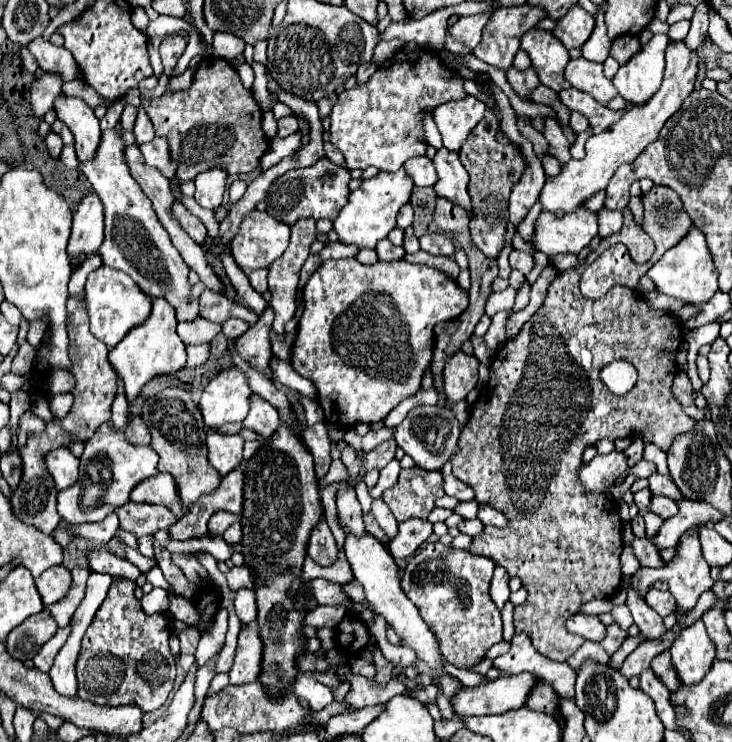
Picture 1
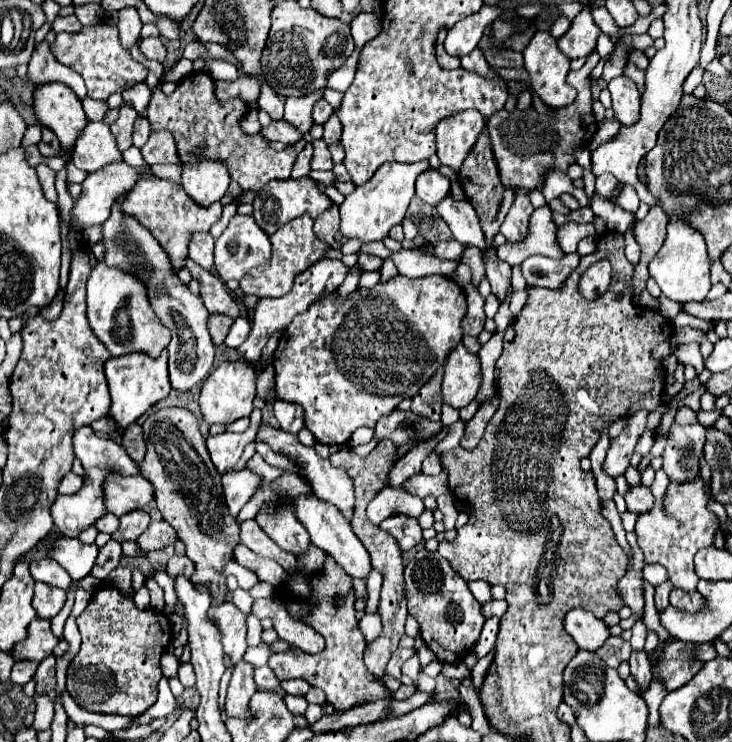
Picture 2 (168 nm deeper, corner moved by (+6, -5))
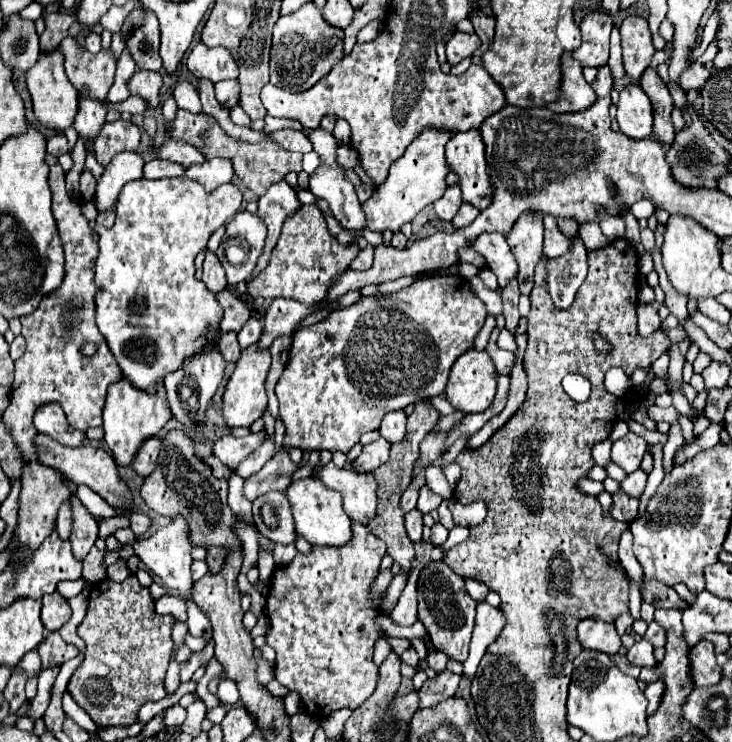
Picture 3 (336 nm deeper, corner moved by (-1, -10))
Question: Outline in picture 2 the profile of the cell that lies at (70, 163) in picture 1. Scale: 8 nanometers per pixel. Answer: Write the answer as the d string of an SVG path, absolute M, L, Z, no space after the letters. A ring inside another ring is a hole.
M73 161L67 163L67 181L69 181L69 183L83 183L85 177L87 177L87 173L81 171L81 169L77 169L77 167L73 165Z

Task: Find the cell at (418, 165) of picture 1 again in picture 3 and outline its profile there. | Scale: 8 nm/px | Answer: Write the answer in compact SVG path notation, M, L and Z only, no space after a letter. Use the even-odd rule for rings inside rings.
M452 184L452 186L446 188L444 196L434 202L434 208L436 208L436 214L442 220L452 220L456 216L456 212L458 212L460 204L462 204L462 192L460 192L460 188L456 184Z

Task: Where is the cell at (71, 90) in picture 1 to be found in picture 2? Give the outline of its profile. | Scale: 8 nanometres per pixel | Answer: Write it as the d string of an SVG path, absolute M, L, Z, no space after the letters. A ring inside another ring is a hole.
M89 97L83 99L83 111L85 111L89 121L103 121L107 109L109 109L109 105L105 101L95 101Z

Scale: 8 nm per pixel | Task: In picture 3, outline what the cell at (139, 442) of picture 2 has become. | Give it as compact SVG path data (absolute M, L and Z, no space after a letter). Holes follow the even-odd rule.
M146 438L140 446L140 450L136 452L136 458L132 460L132 468L140 474L140 476L148 476L154 466L156 466L156 458L158 458L158 450L160 450L160 440L158 438Z

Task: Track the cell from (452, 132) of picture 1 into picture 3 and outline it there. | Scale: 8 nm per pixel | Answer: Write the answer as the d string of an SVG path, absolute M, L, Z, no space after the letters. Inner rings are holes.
M478 130L458 132L446 144L446 160L450 170L460 178L462 198L484 210L490 206L490 176L486 172L486 152Z

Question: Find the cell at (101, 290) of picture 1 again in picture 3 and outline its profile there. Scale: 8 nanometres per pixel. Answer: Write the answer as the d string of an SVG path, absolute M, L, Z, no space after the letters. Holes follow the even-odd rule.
M180 176L180 178L162 178L162 180L142 178L142 180L128 182L122 188L118 204L116 204L116 224L112 226L112 230L104 230L100 226L96 228L98 234L100 234L100 256L96 260L96 324L98 324L98 330L102 332L102 336L106 338L108 348L114 354L114 358L116 358L116 362L118 362L124 378L128 378L136 388L152 392L158 378L164 378L168 372L174 372L176 368L180 368L182 362L184 362L184 358L186 358L186 354L192 356L196 352L196 348L192 348L192 344L196 342L196 338L202 338L200 330L204 330L208 324L214 326L214 328L218 328L218 322L222 318L220 304L216 302L216 296L204 286L204 282L194 278L194 258L202 250L206 250L210 234L214 230L218 230L220 226L224 226L236 214L236 210L240 208L240 202L242 202L242 192L234 184L224 184L224 186L216 188L214 192L206 194L206 190L198 182L188 180L186 176Z

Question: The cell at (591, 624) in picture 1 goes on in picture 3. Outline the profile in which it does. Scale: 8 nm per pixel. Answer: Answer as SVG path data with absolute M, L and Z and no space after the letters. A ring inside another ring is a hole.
M586 618L578 624L578 640L582 648L600 650L604 654L616 654L622 646L614 624L598 618Z

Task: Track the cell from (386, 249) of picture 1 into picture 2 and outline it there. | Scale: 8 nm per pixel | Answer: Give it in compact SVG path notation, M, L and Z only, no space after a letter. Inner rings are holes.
M359 253L359 257L357 257L357 265L363 271L375 271L375 269L381 267L381 263L383 263L383 259L373 257L373 255L365 255L365 253Z

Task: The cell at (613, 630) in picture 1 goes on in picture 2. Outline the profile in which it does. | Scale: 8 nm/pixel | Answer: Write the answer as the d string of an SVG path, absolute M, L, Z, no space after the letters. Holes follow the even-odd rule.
M609 637L609 641L605 641L605 645L601 649L595 651L609 667L619 667L623 661L629 659L631 653L631 645L629 641L621 639L621 637Z

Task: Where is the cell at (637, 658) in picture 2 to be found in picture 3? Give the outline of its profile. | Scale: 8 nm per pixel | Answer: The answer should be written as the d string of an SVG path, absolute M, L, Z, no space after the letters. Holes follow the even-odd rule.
M640 640L640 642L636 642L636 644L628 650L626 658L628 658L632 664L636 664L636 666L652 668L652 666L658 666L658 662L656 662L656 658L654 658L652 650L654 650L654 648L652 648L652 644L650 644L650 642Z

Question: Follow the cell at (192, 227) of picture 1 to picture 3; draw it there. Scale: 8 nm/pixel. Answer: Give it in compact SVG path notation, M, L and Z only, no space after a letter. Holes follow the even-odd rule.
M206 250L206 258L204 258L204 266L202 266L202 282L204 282L214 294L226 288L224 268L222 268L216 252L212 252L212 250Z

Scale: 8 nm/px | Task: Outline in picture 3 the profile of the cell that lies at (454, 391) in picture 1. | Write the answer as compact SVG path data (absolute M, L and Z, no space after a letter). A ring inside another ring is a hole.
M468 350L452 370L446 386L446 400L460 412L484 412L496 394L496 366L486 352Z

